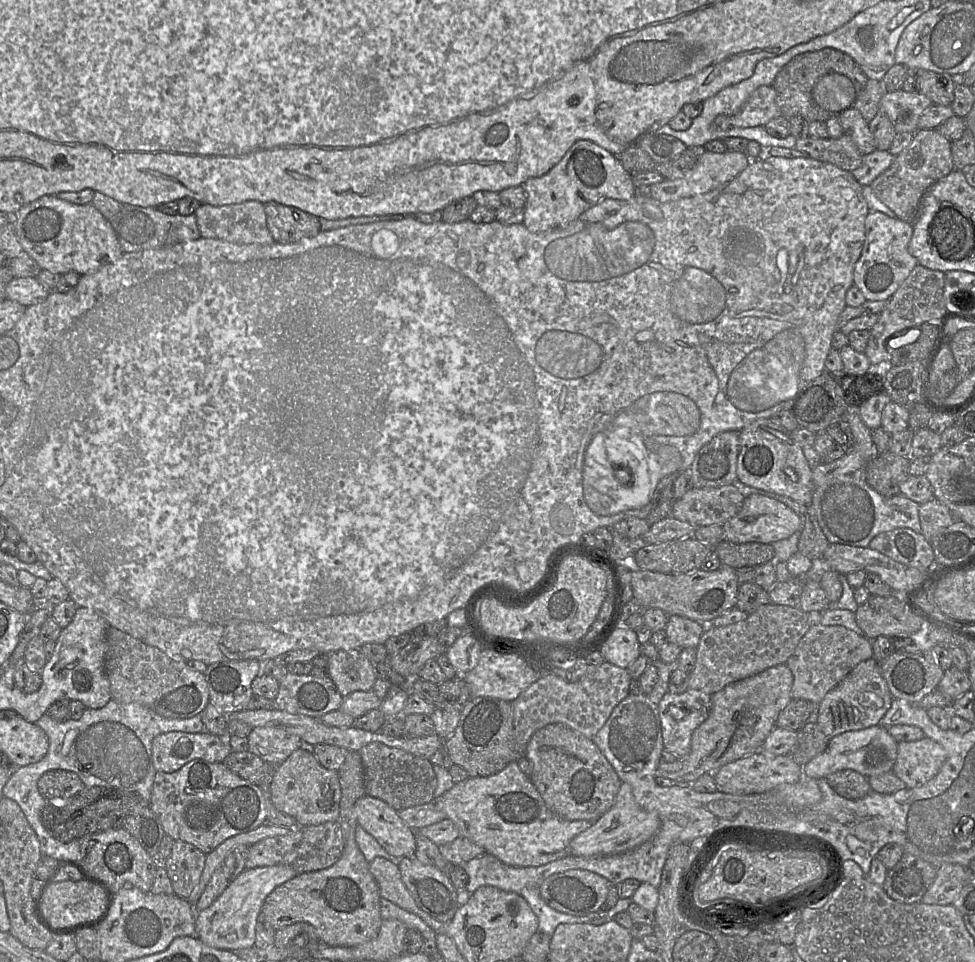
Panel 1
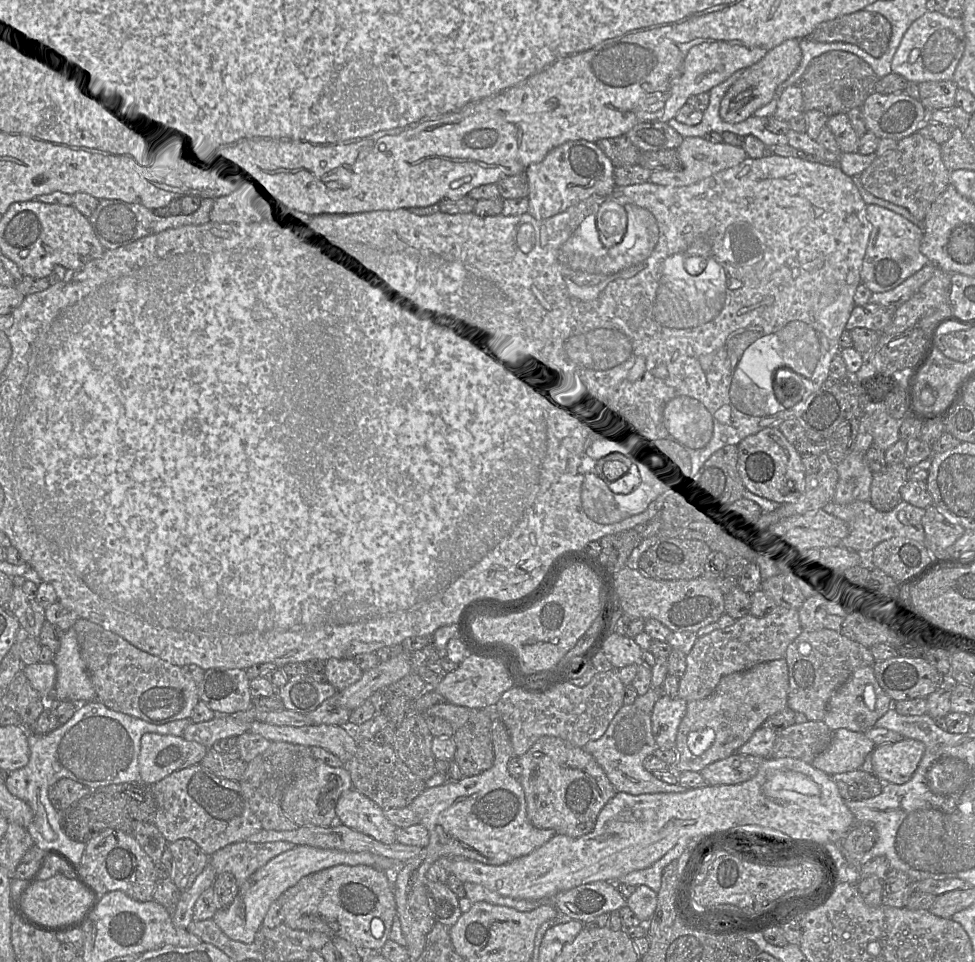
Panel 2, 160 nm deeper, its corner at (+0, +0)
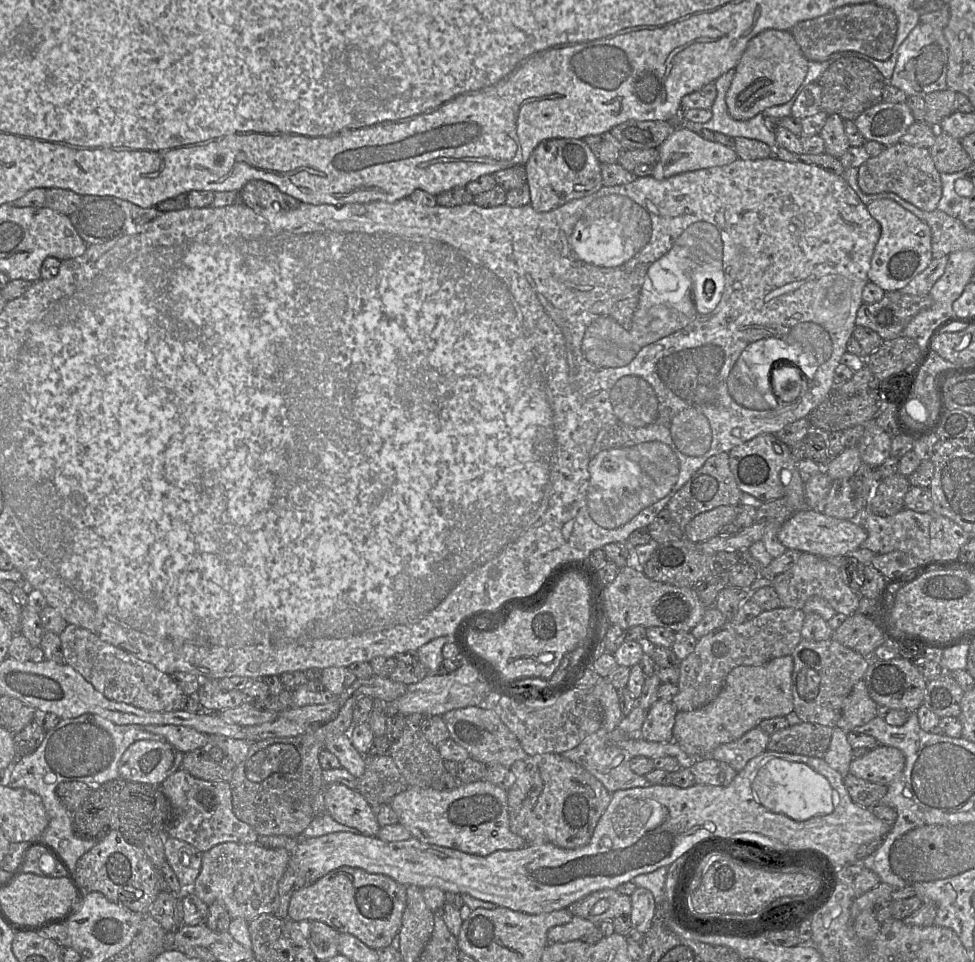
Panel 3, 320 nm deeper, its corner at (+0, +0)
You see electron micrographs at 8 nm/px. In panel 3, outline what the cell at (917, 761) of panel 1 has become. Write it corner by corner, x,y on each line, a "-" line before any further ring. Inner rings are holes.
879,745
864,756
853,758
849,773
873,783
888,785
903,771
905,763
901,750

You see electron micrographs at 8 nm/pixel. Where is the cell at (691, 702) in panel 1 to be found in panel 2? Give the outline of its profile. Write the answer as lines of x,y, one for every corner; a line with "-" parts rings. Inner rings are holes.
661,695
651,712
652,733
658,749
672,749
676,746
679,724
687,709
687,701

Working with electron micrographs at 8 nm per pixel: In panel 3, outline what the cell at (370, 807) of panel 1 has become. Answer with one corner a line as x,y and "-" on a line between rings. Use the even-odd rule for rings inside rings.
333,783
324,787
322,800
325,813
336,822
357,829
364,836
377,836
381,827
373,807
357,790

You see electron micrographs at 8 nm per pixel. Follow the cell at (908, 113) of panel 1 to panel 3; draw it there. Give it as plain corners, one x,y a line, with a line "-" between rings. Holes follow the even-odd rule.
880,102
854,120
866,141
876,141
885,147
896,144
915,122
906,103

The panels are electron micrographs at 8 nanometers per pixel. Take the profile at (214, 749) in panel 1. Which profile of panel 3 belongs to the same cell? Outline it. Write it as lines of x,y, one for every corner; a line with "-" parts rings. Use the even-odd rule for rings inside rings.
139,740
131,744
123,753
119,761
119,778
160,786
166,778
181,769
184,754
166,741

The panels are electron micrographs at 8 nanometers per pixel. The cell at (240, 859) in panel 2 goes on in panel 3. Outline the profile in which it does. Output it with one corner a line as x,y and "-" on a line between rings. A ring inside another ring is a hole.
224,842
202,854
200,873
194,885
188,889
210,906
219,903
225,907
231,919
243,918
251,922
261,914
275,914
279,908
278,888
289,863
291,853
283,848
265,848
258,843

